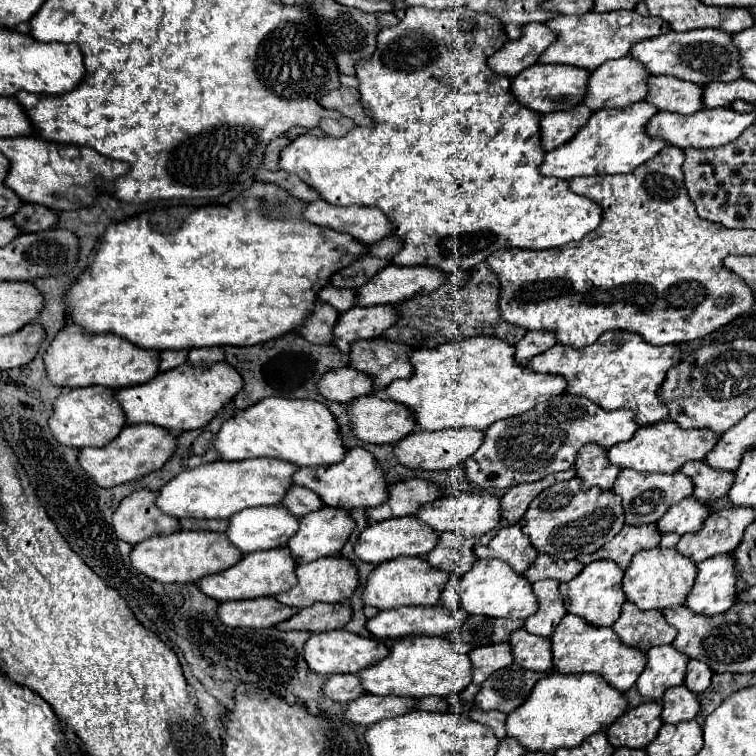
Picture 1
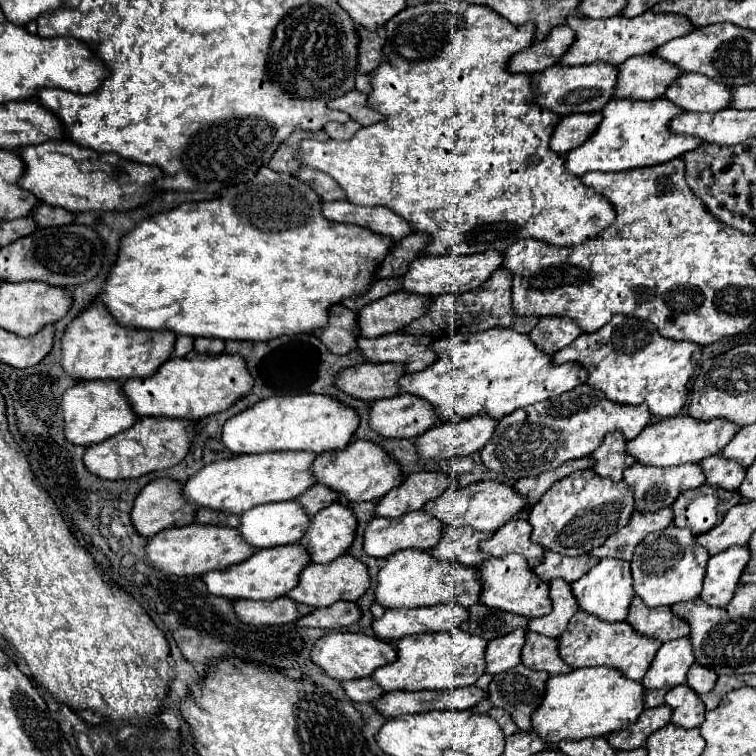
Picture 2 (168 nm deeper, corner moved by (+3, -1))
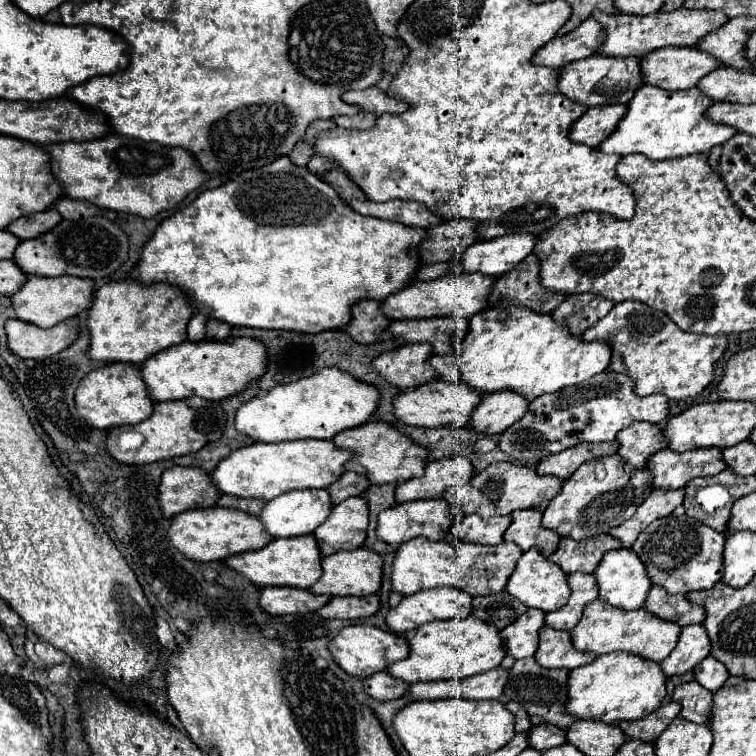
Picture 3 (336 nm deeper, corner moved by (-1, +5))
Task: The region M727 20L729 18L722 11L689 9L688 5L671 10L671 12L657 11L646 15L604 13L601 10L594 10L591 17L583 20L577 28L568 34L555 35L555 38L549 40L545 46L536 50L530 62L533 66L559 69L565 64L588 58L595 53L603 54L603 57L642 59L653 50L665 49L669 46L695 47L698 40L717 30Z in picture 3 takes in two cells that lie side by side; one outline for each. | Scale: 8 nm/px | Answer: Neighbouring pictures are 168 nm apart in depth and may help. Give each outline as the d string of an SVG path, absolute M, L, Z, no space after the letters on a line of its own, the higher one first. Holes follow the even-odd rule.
M688 5L671 10L671 12L657 11L646 15L604 13L601 10L594 10L591 17L603 28L603 41L595 47L595 53L603 54L603 57L636 57L639 59L646 57L646 54L653 50L665 49L669 46L695 47L703 36L717 30L729 20L722 11L689 9Z
M592 17L564 35L555 35L545 46L536 50L530 62L533 66L559 69L575 60L595 54L595 47L603 41L603 28Z

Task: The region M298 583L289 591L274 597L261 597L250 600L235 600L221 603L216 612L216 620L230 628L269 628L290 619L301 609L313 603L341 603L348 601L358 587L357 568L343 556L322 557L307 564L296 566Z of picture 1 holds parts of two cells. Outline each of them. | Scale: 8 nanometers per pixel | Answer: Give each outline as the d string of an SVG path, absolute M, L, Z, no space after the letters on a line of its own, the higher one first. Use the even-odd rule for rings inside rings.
M343 556L322 557L307 564L296 566L298 583L291 587L289 591L279 593L274 596L283 605L298 607L299 610L313 605L313 603L341 603L348 601L358 587L359 577L357 568Z
M274 597L235 600L221 603L216 620L230 628L269 628L290 619L300 610L283 605Z

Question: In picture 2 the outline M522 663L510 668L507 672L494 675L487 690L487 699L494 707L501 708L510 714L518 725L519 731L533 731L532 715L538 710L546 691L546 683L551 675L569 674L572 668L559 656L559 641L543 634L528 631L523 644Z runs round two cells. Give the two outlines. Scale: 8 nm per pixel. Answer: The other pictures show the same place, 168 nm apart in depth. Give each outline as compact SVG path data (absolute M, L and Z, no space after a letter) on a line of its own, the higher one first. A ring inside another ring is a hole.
M528 631L523 644L522 664L527 668L546 671L550 675L569 674L572 668L559 656L559 641Z
M524 664L494 675L487 690L487 699L494 707L510 714L519 731L533 731L532 715L538 710L550 674L527 668Z

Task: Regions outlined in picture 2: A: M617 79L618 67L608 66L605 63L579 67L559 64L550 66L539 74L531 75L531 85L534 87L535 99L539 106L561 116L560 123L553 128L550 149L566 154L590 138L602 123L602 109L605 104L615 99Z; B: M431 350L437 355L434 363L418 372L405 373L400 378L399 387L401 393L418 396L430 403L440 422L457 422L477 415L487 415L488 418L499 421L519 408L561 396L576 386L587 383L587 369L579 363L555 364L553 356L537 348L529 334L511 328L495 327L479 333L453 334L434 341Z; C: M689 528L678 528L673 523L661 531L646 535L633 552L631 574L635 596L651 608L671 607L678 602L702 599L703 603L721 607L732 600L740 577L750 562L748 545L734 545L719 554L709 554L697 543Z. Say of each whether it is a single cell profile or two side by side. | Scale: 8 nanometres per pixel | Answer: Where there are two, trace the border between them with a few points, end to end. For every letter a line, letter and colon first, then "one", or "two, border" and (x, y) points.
A: two, border (601, 111), (569, 113), (561, 117)
B: one
C: two, border (711, 555), (706, 562), (701, 590), (698, 593), (699, 597)

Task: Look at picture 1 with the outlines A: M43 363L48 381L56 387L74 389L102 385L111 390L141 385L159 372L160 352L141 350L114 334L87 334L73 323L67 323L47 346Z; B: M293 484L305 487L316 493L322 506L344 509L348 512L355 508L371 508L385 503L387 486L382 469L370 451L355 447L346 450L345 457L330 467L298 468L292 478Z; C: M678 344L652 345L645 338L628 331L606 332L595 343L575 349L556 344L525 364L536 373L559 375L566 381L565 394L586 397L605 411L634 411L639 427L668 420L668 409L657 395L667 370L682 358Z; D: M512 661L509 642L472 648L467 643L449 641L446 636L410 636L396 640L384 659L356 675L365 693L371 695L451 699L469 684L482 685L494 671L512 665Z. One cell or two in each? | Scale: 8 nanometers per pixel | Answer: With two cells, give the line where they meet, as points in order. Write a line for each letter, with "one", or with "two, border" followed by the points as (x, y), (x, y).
A: one
B: one
C: one
D: two, border (472, 648), (467, 653), (471, 663), (472, 683)

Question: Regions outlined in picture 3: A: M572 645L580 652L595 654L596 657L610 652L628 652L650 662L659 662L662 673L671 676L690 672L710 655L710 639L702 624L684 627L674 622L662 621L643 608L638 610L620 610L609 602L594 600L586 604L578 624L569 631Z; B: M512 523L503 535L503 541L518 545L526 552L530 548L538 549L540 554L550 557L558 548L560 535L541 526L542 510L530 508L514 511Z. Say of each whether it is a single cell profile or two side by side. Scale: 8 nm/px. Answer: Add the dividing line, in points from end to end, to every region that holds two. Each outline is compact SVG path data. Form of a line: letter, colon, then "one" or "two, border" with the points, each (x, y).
A: two, border (681, 627), (675, 646), (661, 660), (661, 663)
B: one

